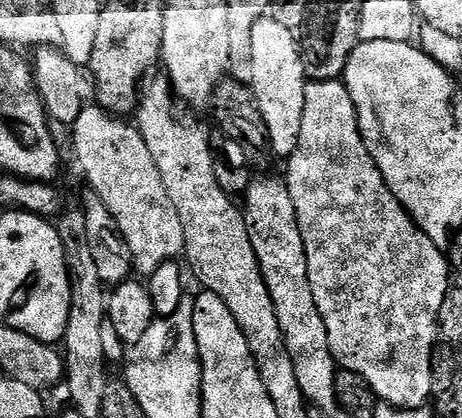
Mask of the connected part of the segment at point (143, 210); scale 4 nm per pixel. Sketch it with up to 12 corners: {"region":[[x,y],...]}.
{"region":[[86,106],[73,152],[147,278],[183,222],[132,123]]}

